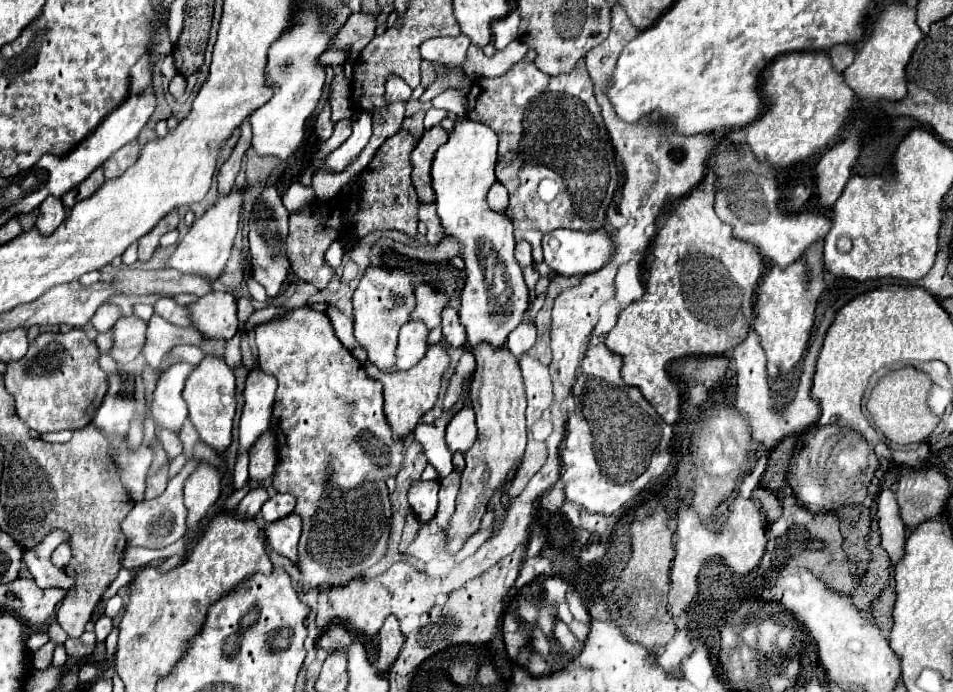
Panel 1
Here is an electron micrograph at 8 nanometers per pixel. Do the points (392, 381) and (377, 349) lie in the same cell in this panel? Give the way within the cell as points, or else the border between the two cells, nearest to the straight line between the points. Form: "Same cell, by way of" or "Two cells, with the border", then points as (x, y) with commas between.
Two cells, with the border (368, 359), (374, 364), (374, 367), (376, 367), (376, 369), (380, 369), (380, 371), (394, 370)

